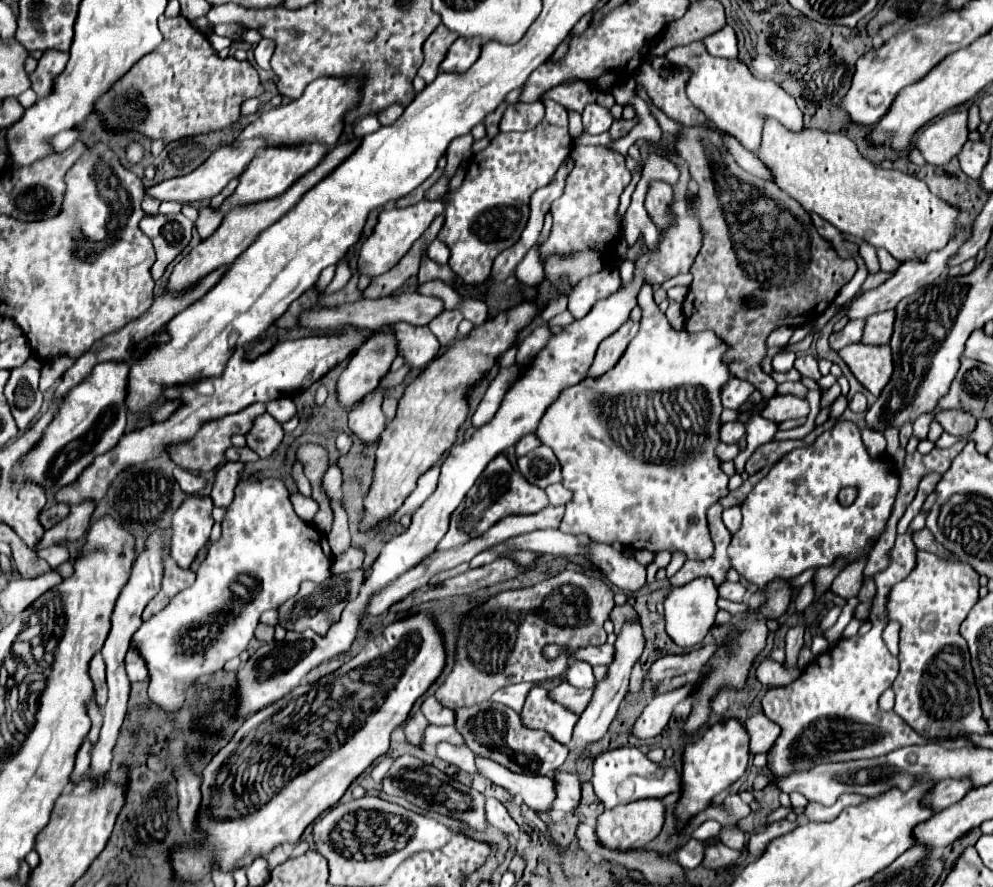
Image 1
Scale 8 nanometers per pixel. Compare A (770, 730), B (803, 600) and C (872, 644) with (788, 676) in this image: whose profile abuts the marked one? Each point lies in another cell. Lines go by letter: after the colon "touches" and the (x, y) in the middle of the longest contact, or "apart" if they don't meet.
A: apart
B: apart
C: touches (782, 686)

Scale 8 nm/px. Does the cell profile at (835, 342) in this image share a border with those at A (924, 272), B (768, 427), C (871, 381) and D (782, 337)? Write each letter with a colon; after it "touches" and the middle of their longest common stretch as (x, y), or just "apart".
A: touches (857, 318)
B: apart
C: touches (848, 344)
D: apart

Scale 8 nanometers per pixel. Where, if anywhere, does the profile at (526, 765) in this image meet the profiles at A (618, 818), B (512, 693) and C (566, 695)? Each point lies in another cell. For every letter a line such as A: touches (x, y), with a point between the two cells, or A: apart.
A: apart
B: touches (504, 705)
C: apart

